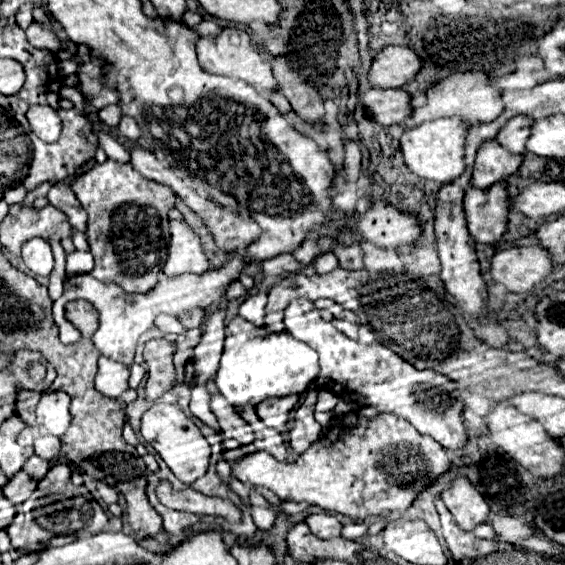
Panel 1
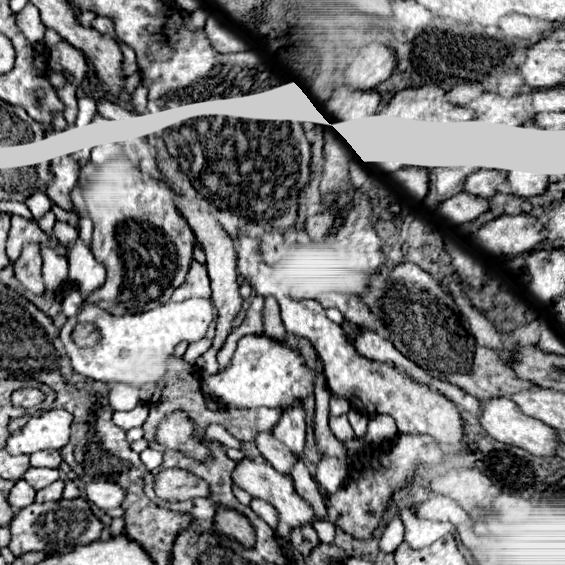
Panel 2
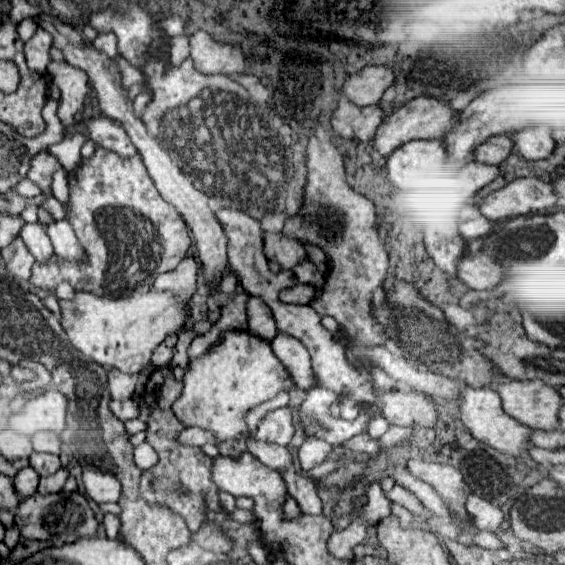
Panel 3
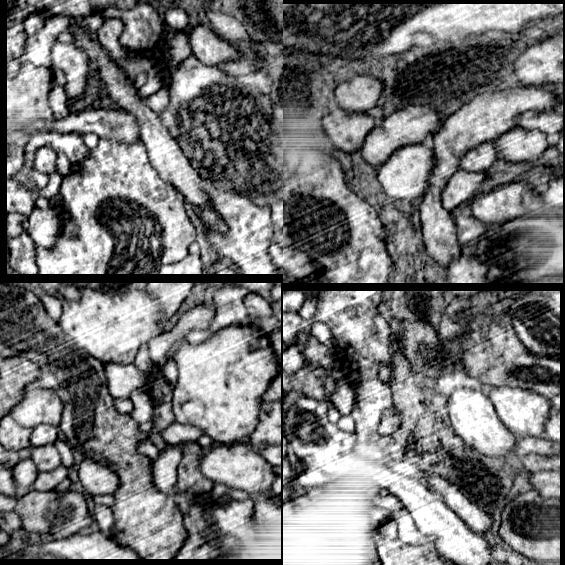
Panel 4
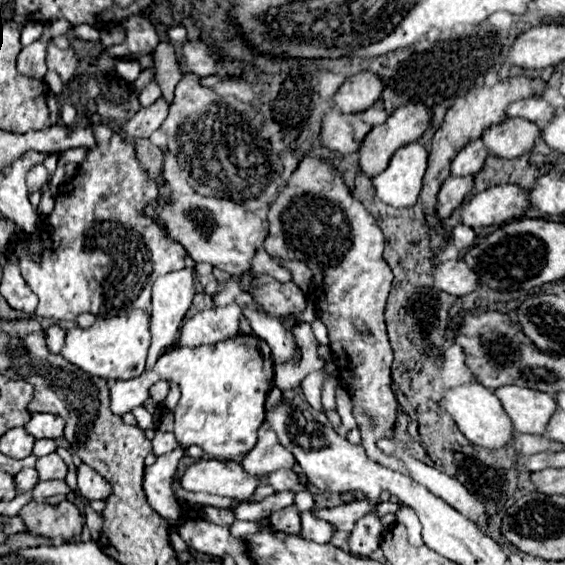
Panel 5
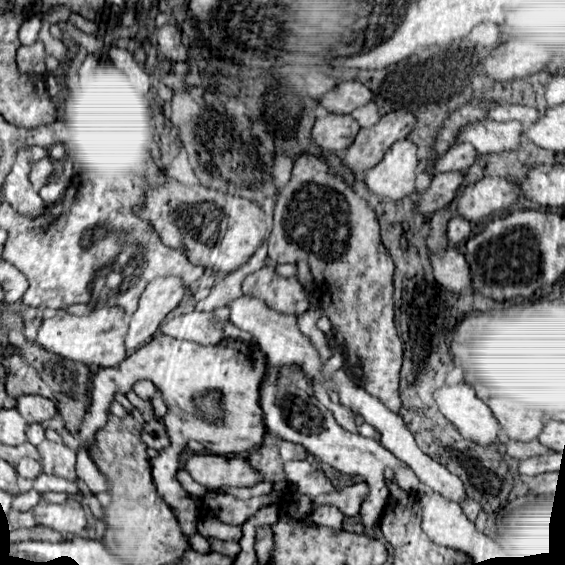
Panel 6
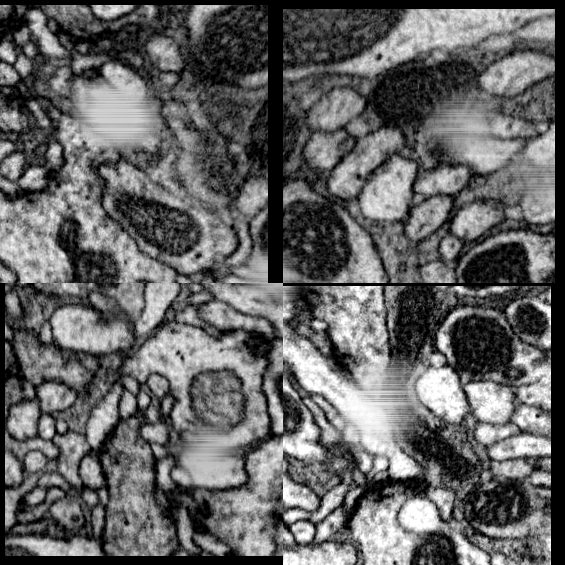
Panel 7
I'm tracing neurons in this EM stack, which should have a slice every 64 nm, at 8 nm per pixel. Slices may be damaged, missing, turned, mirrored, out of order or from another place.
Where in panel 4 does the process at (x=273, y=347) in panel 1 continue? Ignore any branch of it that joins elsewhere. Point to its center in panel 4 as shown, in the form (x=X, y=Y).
(x=221, y=380)

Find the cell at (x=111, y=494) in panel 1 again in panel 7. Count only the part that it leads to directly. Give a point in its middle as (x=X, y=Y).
(x=92, y=475)

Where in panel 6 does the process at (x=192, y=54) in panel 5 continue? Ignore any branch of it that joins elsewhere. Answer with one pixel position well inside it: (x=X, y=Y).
(x=170, y=44)

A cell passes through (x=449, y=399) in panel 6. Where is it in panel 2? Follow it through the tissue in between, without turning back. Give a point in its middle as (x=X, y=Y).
(x=504, y=422)

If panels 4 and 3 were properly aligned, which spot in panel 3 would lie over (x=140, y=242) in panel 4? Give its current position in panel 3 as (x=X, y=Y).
(x=134, y=251)

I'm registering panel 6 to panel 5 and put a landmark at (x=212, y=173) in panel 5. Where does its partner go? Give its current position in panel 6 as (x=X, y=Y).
(x=219, y=170)

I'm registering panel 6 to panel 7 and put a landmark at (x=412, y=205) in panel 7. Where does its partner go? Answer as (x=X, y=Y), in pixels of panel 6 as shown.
(x=412, y=186)

